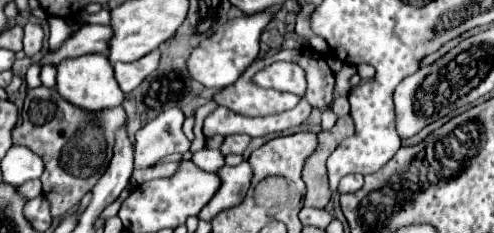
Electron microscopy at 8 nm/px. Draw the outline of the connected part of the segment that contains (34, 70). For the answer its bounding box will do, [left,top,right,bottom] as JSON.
[25,64,41,88]

